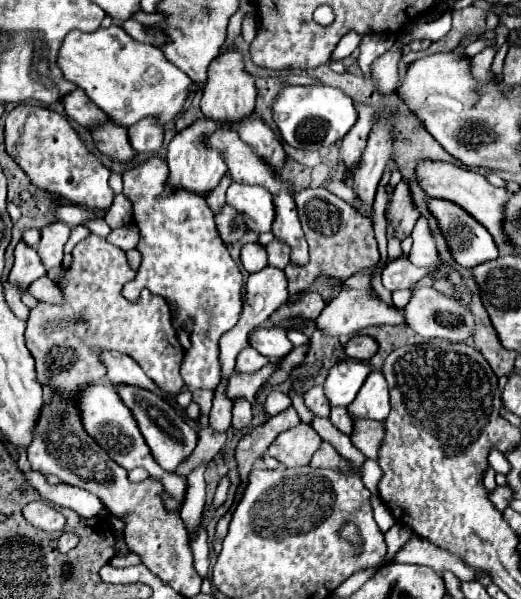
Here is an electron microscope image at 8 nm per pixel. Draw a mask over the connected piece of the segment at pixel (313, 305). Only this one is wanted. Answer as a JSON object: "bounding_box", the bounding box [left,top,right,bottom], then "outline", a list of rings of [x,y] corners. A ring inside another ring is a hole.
{"bounding_box":[272,291,326,323],"outline":[[[308,291],[308,293],[304,293],[300,303],[296,303],[296,305],[282,305],[280,309],[276,309],[272,313],[272,319],[274,319],[274,323],[278,323],[278,321],[282,321],[286,317],[292,317],[292,315],[314,319],[314,317],[318,317],[322,313],[324,307],[326,307],[326,303],[324,303],[322,295],[316,293],[316,291]]]}

